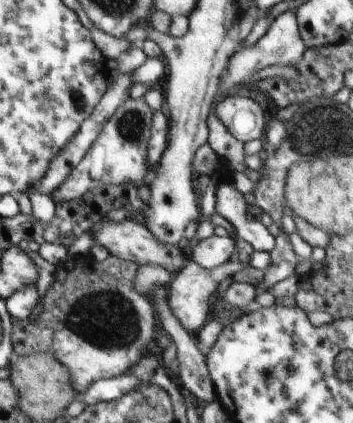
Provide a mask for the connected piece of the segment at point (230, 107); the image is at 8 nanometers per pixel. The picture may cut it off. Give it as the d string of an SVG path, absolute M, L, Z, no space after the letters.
M230 94L216 107L221 124L243 144L255 139L262 140L266 131L265 115L257 102L249 97Z

